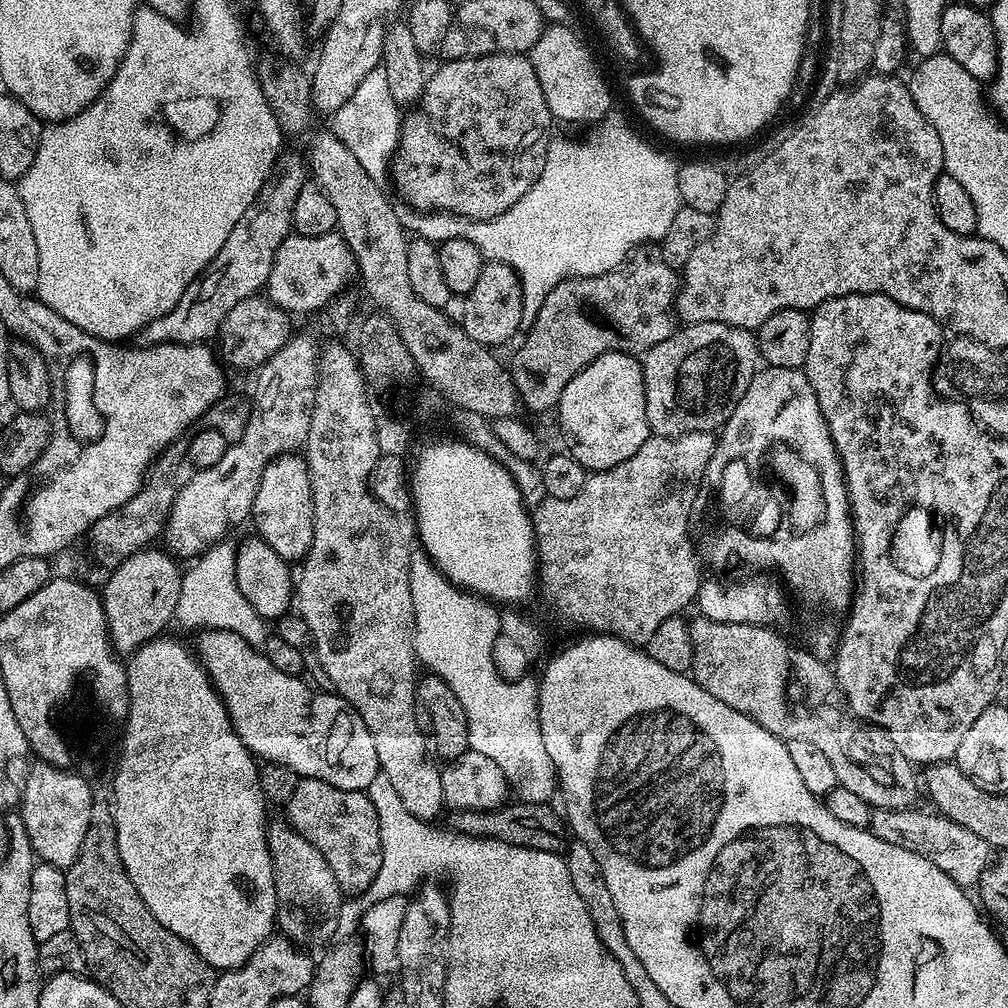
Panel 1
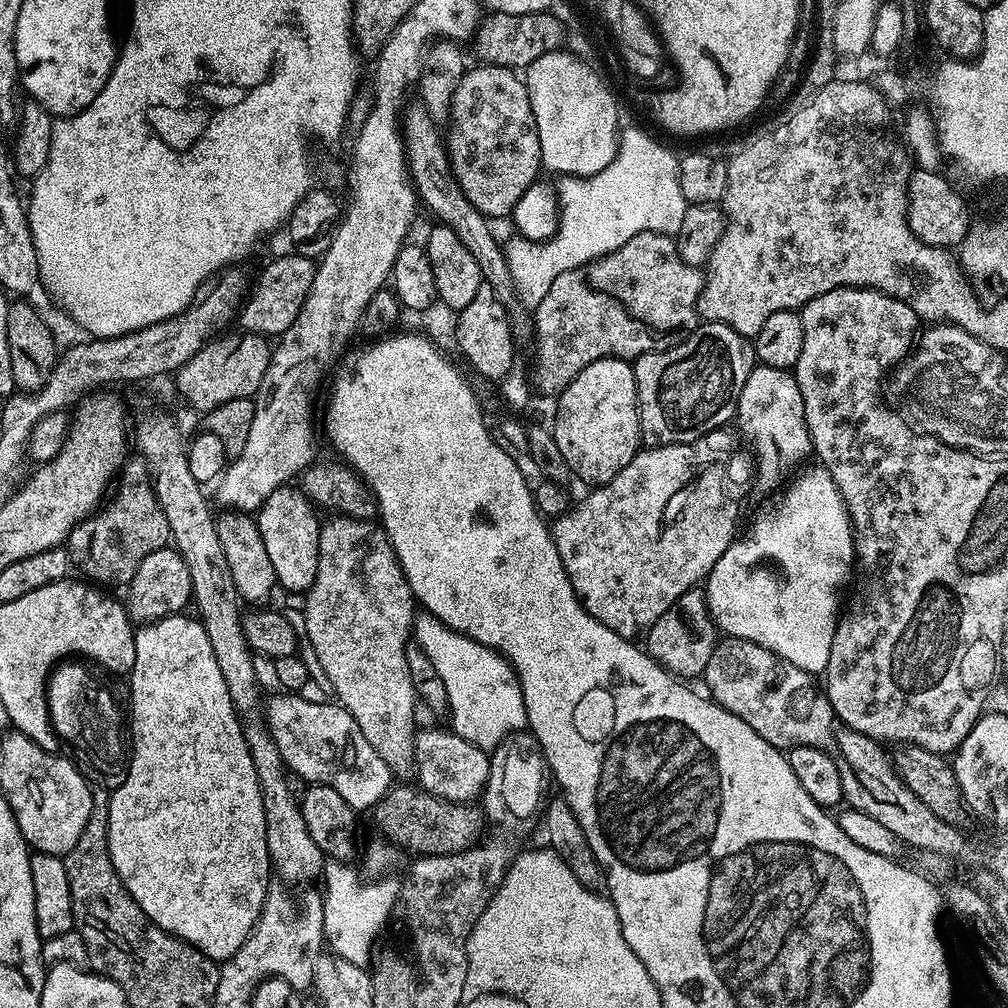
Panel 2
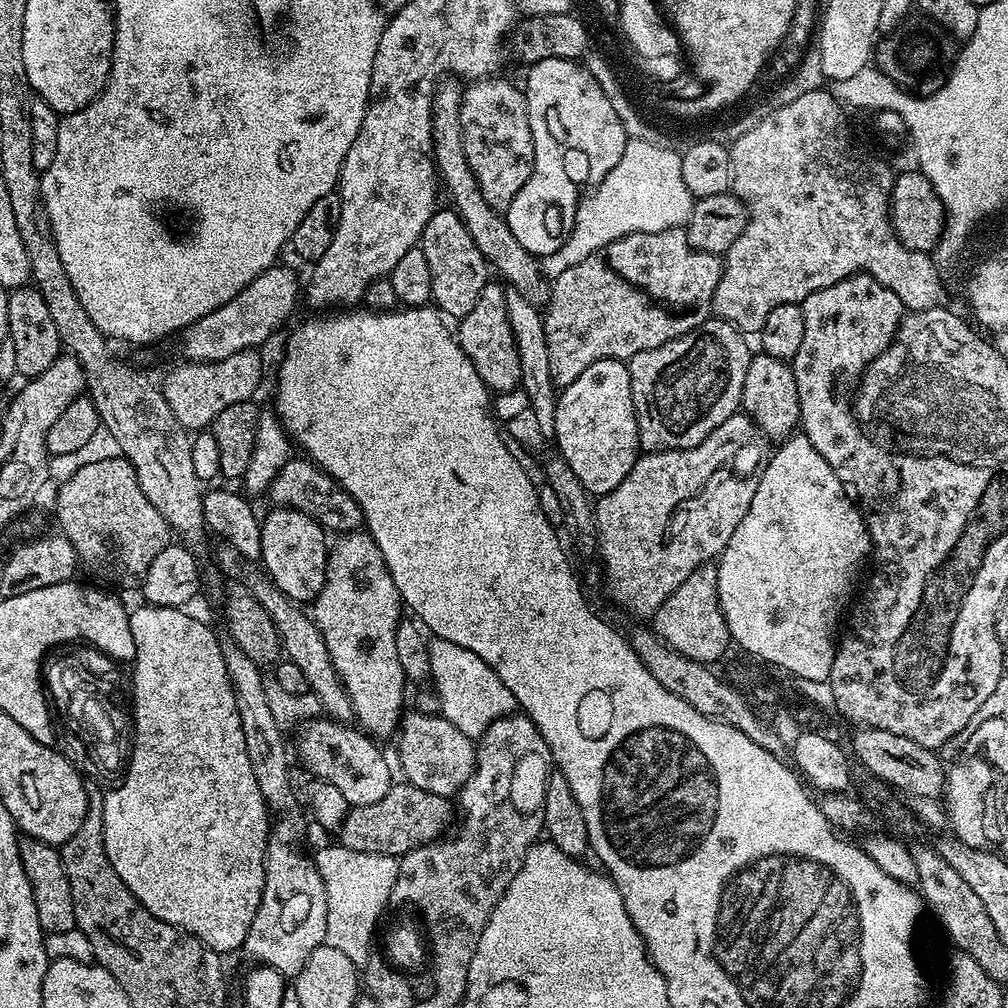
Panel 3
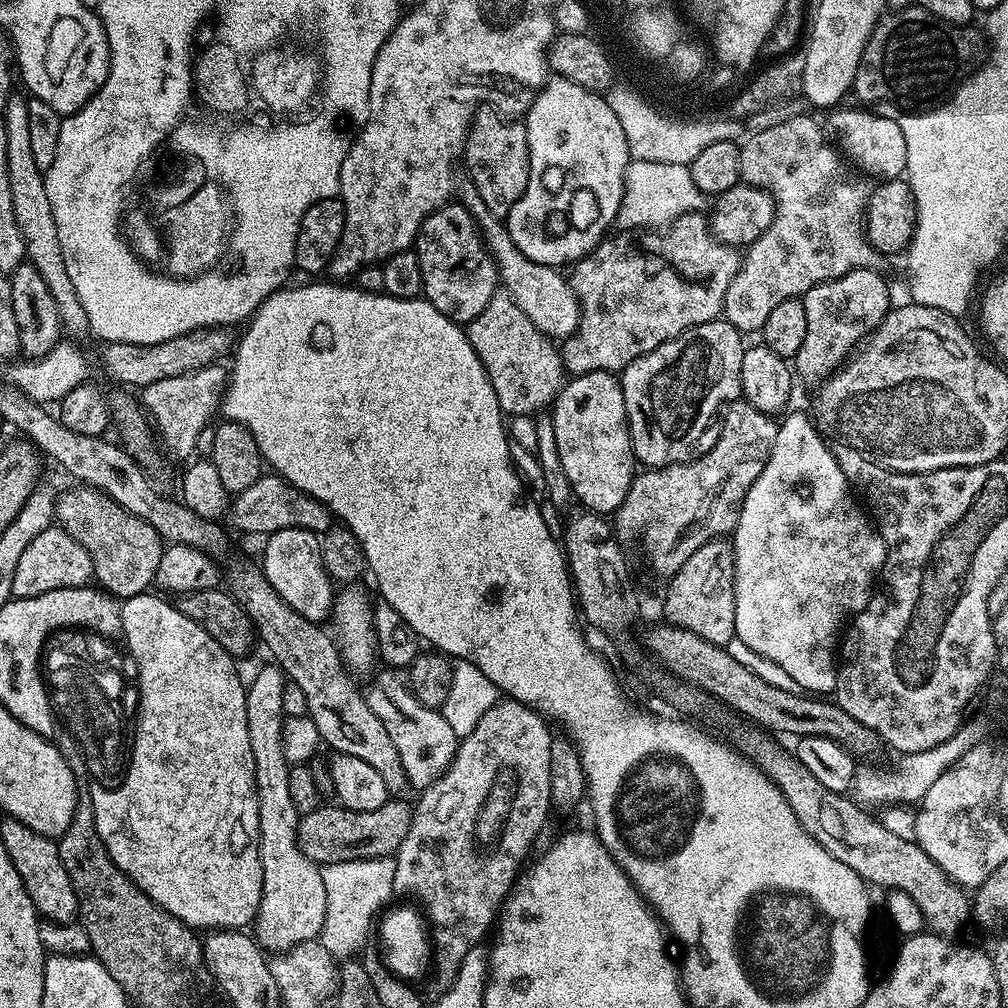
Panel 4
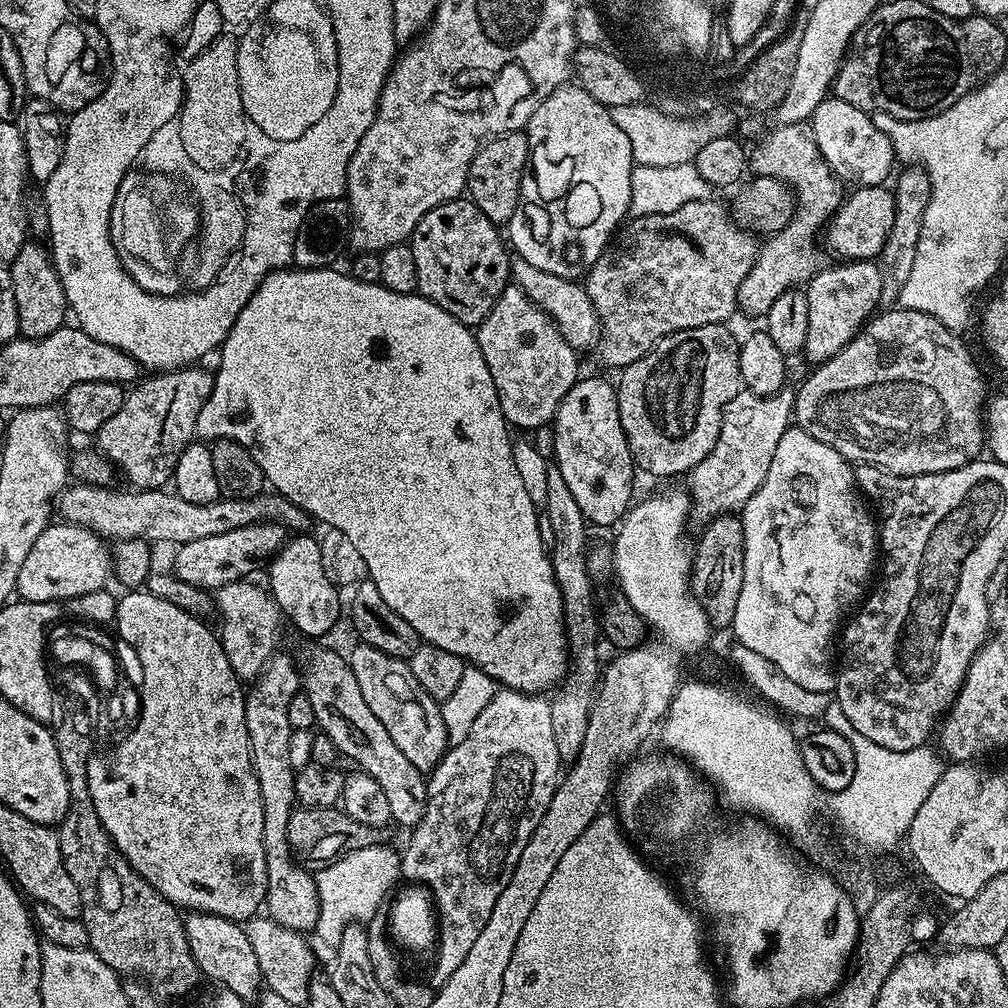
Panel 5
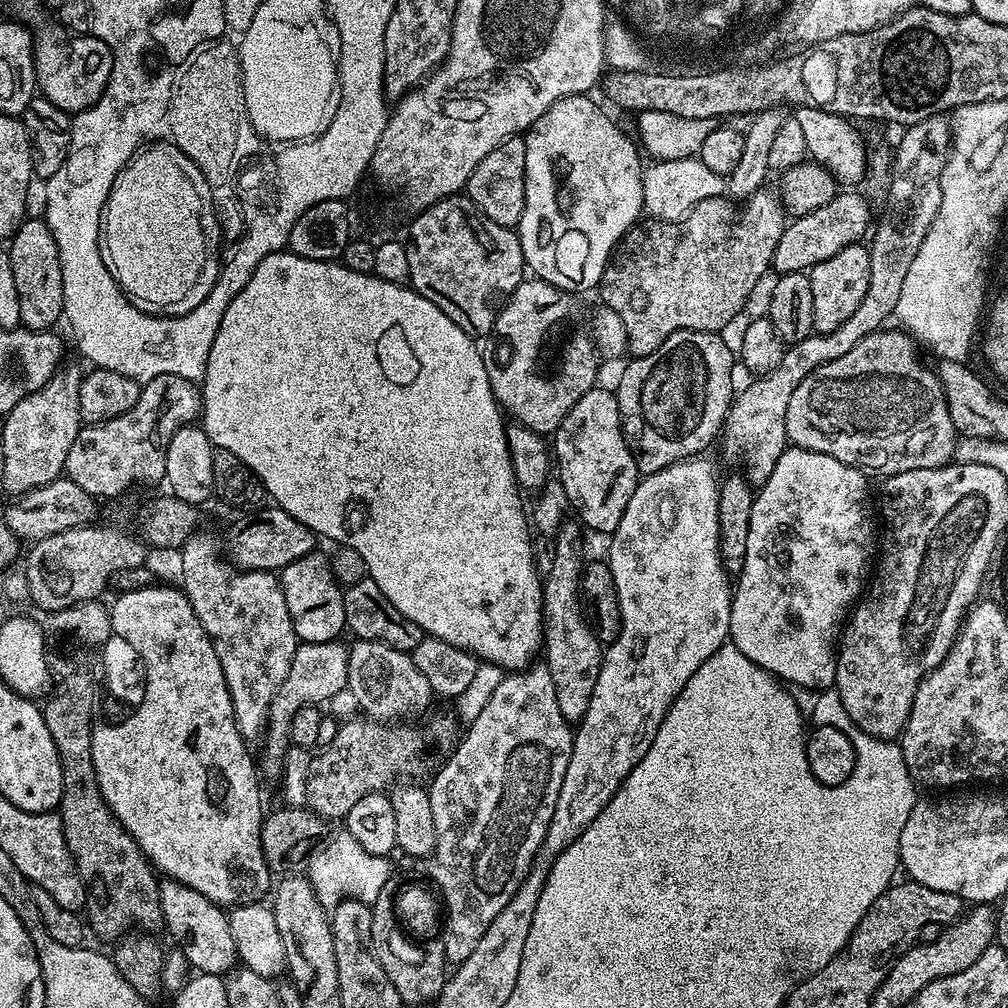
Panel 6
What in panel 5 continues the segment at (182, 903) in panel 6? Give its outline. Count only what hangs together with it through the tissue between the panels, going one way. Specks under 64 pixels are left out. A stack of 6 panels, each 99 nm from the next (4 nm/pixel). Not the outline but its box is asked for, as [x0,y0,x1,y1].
[183,911,262,1001]

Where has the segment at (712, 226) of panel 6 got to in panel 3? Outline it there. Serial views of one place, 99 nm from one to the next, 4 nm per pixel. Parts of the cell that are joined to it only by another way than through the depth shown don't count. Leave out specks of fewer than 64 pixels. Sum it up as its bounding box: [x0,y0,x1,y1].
[543,227,724,390]

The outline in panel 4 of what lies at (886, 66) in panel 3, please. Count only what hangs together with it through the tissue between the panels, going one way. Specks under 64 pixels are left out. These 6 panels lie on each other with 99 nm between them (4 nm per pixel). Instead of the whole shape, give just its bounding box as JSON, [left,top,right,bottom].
[855,6,986,112]

